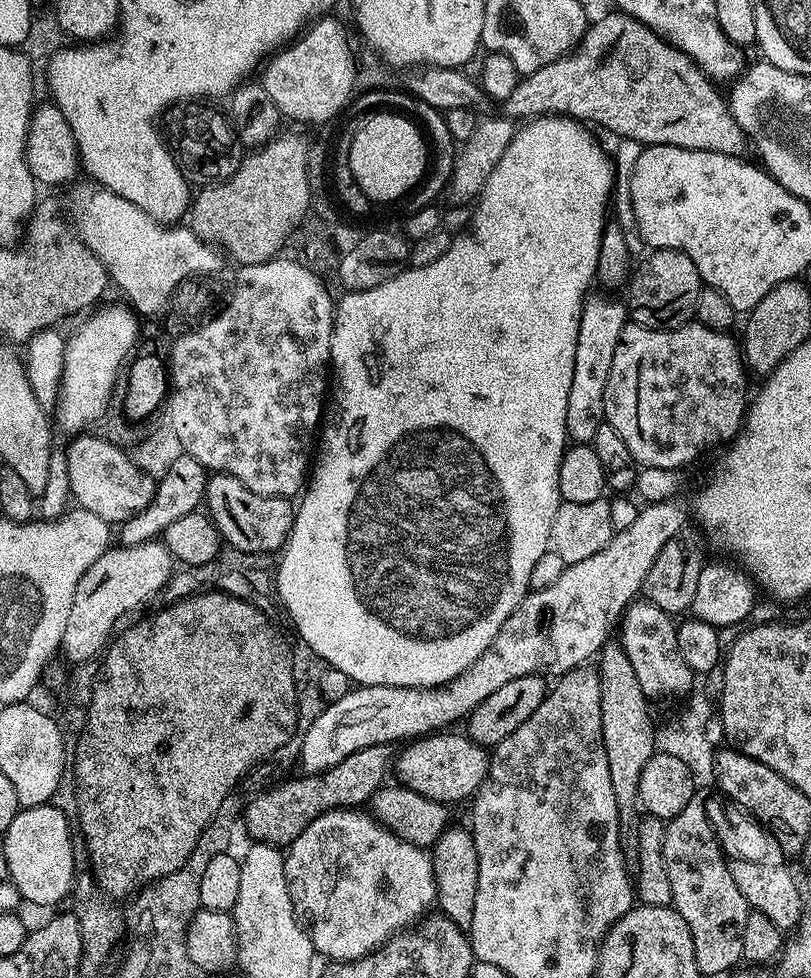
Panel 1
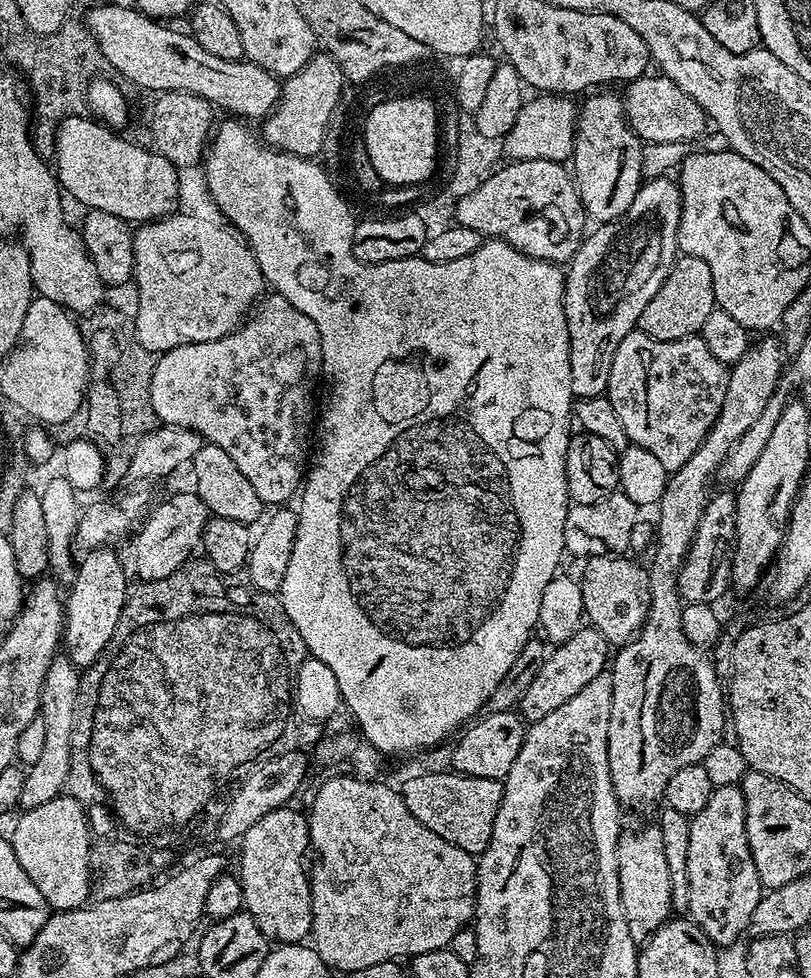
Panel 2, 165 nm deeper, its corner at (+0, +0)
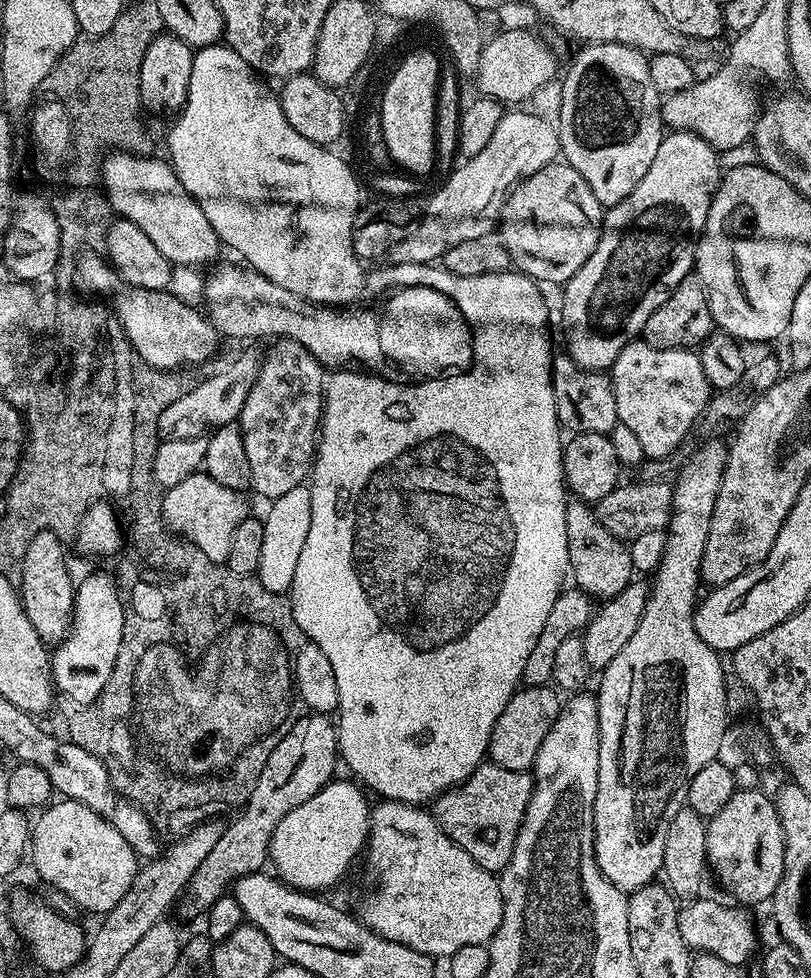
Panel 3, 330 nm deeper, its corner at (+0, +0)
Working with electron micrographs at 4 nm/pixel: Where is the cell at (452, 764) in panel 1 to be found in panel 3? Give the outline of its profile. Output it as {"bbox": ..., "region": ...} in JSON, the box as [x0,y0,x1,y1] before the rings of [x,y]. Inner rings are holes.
{"bbox":[487,687,562,771],"region":[[[521,687],[510,702],[506,702],[506,710],[498,714],[498,722],[494,722],[487,759],[498,766],[506,766],[506,770],[529,771],[538,758],[538,746],[542,746],[546,734],[550,734],[550,726],[554,726],[561,707],[562,696],[555,687]]]}

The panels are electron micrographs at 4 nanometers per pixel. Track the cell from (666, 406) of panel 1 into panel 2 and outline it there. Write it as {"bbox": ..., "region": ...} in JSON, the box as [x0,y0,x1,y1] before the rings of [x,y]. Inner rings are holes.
{"bbox":[606,330,729,474],"region":[[[633,330],[622,338],[622,342],[618,342],[618,350],[614,350],[606,395],[610,406],[614,406],[618,413],[622,430],[626,430],[629,441],[637,448],[650,450],[650,454],[654,454],[654,458],[658,458],[658,462],[662,462],[664,469],[671,474],[686,466],[698,446],[702,446],[710,426],[714,426],[718,410],[722,410],[722,398],[726,398],[729,371],[729,365],[718,362],[718,358],[710,354],[699,334],[677,340],[659,340]]]}

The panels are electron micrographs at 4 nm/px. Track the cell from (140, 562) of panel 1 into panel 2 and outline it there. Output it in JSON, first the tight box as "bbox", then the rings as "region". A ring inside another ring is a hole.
{"bbox":[136,491,210,580],"region":[[[195,491],[176,492],[168,496],[160,505],[153,507],[143,517],[136,536],[136,572],[140,580],[157,580],[174,574],[188,563],[192,552],[201,547],[204,527],[210,519],[208,507]]]}

